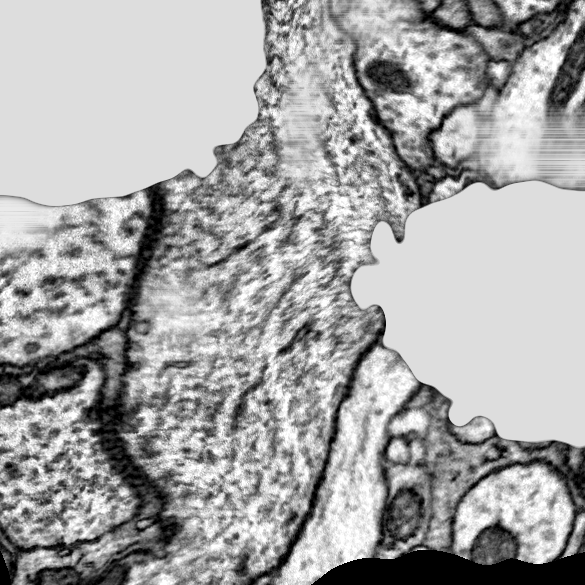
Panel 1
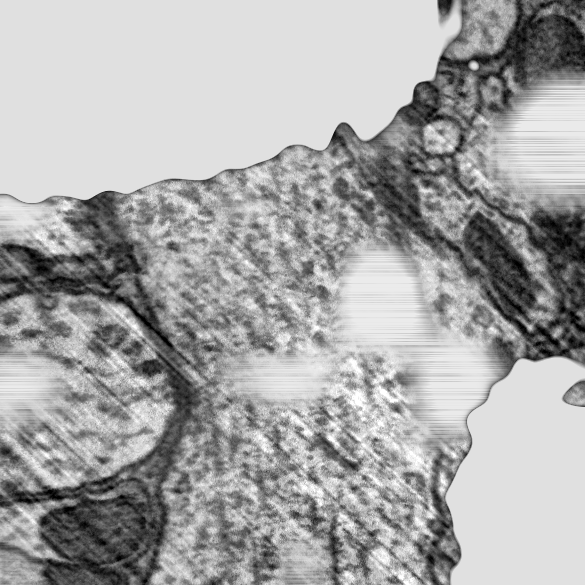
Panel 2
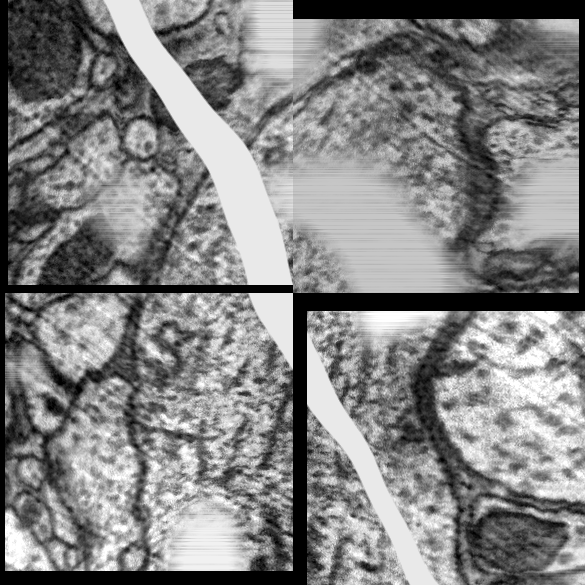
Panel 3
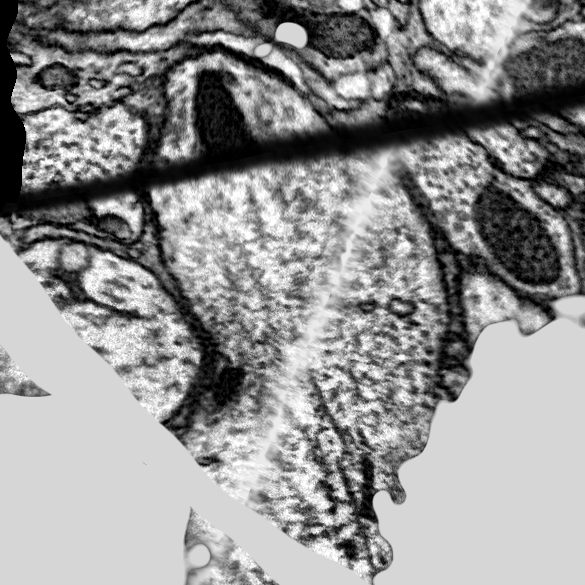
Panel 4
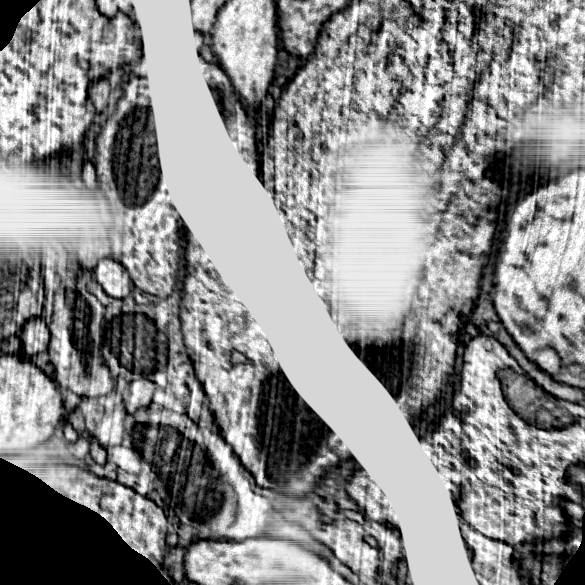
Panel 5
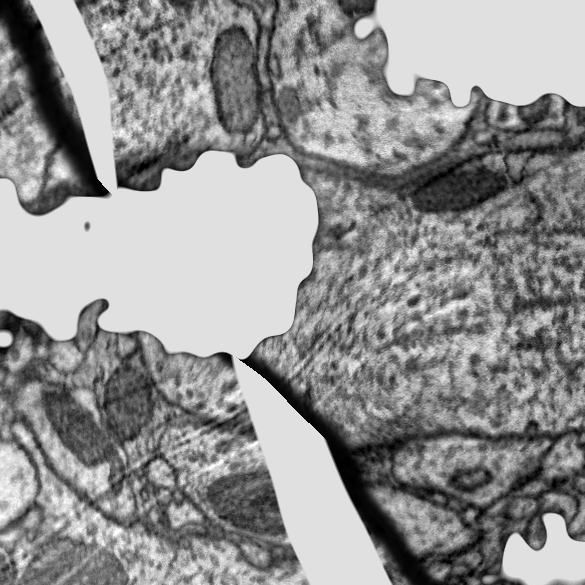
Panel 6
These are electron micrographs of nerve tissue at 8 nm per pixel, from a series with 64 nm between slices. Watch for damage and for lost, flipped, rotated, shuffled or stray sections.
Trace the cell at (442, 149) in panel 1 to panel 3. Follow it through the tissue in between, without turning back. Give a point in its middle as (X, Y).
(46, 398)

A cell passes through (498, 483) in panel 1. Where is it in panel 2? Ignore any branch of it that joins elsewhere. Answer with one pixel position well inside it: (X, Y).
(485, 11)

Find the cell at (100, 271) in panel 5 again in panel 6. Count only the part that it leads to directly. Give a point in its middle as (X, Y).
(159, 473)

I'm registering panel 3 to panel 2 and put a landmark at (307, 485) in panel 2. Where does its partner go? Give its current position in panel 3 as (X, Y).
(277, 473)

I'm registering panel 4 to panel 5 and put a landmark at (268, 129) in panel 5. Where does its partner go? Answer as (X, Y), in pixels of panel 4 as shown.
(445, 284)

